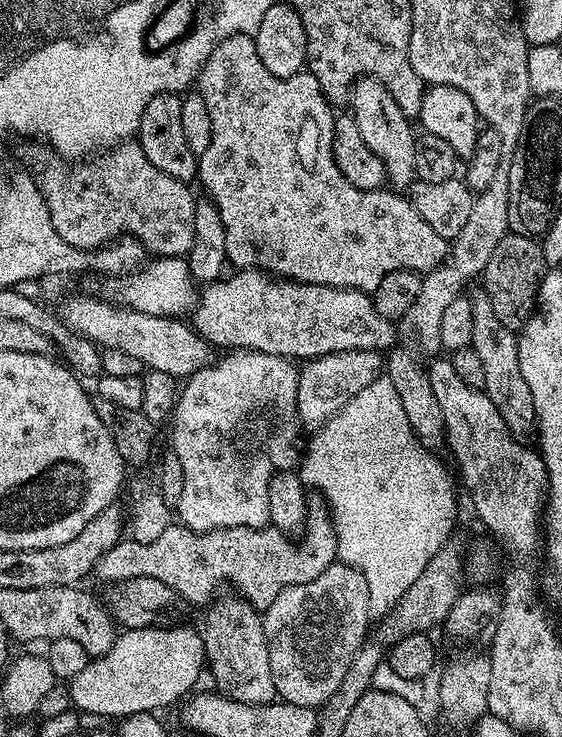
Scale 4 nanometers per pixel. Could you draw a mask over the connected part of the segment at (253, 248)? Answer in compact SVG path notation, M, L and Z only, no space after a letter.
M258 58L258 74L256 72L242 72L236 62L226 64L226 62L204 63L198 77L200 84L200 96L204 99L204 108L208 111L208 124L212 127L212 137L208 140L208 148L204 148L199 153L198 160L208 160L208 168L212 172L268 172L268 176L198 176L199 183L205 188L207 195L215 204L221 214L222 224L225 226L227 263L234 266L236 270L259 270L265 274L275 274L280 278L287 278L297 284L325 284L331 288L355 288L358 292L375 292L376 288L386 278L386 274L397 272L405 268L411 272L427 274L439 268L450 255L449 241L443 240L418 214L418 210L412 205L411 199L402 197L392 190L377 190L375 192L363 192L358 190L346 180L342 170L338 170L336 159L334 158L334 134L336 133L336 116L333 105L328 103L328 99L322 94L322 86L318 86L312 78L312 73L305 70L294 74L290 78L278 78L262 66L262 58Z

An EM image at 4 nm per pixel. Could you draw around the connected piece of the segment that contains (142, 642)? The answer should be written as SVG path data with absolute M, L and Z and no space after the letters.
M151 626L148 628L125 629L114 646L104 656L89 661L68 686L73 705L90 714L123 718L134 713L156 712L184 695L198 680L206 664L203 635L188 626Z

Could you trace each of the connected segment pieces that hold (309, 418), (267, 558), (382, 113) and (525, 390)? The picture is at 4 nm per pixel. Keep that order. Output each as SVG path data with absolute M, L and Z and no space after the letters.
M357 348L354 351L331 352L328 355L315 357L305 364L308 365L301 369L298 398L296 399L297 419L303 429L306 427L310 429L310 432L317 432L323 428L330 418L340 413L342 407L346 406L346 403L350 402L350 399L358 394L358 391L366 390L366 386L370 386L370 382L381 379L386 360L377 351L367 352Z
M314 506L307 509L307 520L304 522L304 527L302 529L302 536L304 536L304 541L300 544L300 549L292 548L292 544L287 540L285 533L281 531L279 527L268 526L263 530L259 528L216 528L213 532L193 532L192 529L184 527L183 524L179 522L172 522L169 527L163 531L159 538L155 539L154 542L138 542L133 538L121 539L119 544L115 544L103 558L100 559L96 564L95 575L97 577L101 576L104 580L116 580L112 582L123 582L125 580L132 580L137 576L138 578L158 578L158 582L166 582L166 586L170 586L172 590L180 597L180 595L194 603L194 604L204 604L207 605L212 599L212 594L215 592L219 584L224 584L229 580L234 587L239 588L237 590L241 597L247 600L249 603L253 604L254 607L260 612L266 612L269 607L272 608L280 594L287 591L289 588L299 589L301 586L308 586L312 580L318 578L326 569L331 566L331 564L337 563L338 553L336 551L336 526L332 522L332 518L327 507L321 506L321 508L314 508Z
M366 76L357 80L352 86L350 112L358 130L362 133L362 140L384 163L387 183L396 190L411 189L416 180L414 154L418 136L417 133L412 133L413 121L404 113L402 106L398 106L398 102L392 96L390 89L385 86L384 81L375 76Z
M480 294L472 300L474 310L474 334L472 335L472 348L482 358L482 370L486 370L486 382L483 392L494 402L494 410L502 414L502 422L510 430L515 440L528 442L537 435L538 425L536 411L534 410L534 394L530 394L530 386L526 386L526 378L522 378L522 366L516 359L518 347L517 333L511 332L502 322L498 322L494 314L494 306L490 306L488 297Z

